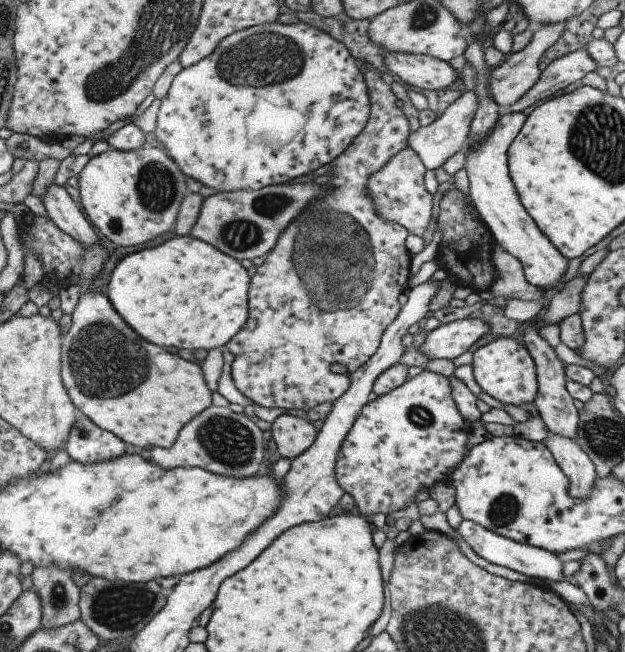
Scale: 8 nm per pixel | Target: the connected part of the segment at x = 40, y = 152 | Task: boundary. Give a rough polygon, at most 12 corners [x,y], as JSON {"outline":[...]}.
{"outline":[[11,133],[5,146],[13,158],[63,160],[73,149],[60,142],[41,144],[27,134]]}

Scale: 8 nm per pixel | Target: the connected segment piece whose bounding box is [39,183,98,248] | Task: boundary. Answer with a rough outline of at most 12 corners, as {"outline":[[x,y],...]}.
{"outline":[[63,186],[39,196],[46,216],[83,248],[98,242]]}

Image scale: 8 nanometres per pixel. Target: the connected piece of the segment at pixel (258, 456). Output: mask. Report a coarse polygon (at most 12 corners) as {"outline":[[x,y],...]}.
{"outline":[[209,405],[169,448],[165,470],[197,467],[249,478],[265,465],[248,416]]}

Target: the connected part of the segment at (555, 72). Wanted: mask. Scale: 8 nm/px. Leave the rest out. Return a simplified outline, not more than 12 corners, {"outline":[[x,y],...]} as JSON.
{"outline":[[584,48],[552,60],[507,114],[544,99],[595,70]]}

